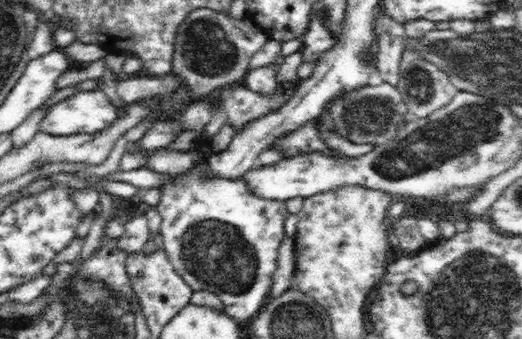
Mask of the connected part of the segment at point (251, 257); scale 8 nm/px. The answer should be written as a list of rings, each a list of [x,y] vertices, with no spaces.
[[[207,160],[197,165],[185,175],[166,176],[166,182],[160,186],[160,202],[157,204],[157,210],[162,218],[161,234],[163,238],[163,248],[167,254],[170,264],[172,264],[174,272],[184,279],[184,282],[191,288],[193,292],[208,291],[220,296],[220,301],[224,304],[225,313],[238,321],[248,320],[248,318],[256,317],[262,310],[264,304],[270,300],[271,276],[277,267],[278,253],[280,245],[284,239],[284,220],[286,220],[289,212],[286,210],[285,201],[282,200],[264,200],[258,198],[253,192],[250,192],[247,182],[241,178],[221,178],[221,176],[209,176],[205,172],[205,166],[208,166]]]

